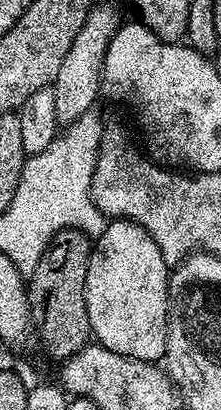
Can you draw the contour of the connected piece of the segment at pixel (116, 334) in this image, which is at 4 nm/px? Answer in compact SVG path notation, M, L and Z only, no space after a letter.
M113 220L93 242L91 260L87 264L87 316L92 337L100 345L119 356L140 362L160 363L165 356L165 333L169 327L170 266L163 260L163 252L149 233L139 224Z

